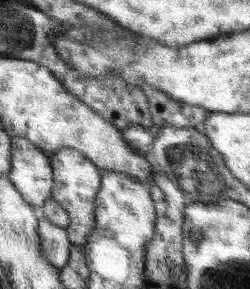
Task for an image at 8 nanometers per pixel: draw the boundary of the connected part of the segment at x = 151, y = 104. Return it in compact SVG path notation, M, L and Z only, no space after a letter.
M143 84L140 91L147 94L148 110L152 117L152 123L159 126L167 122L177 127L199 128L203 119L207 119L207 115L211 112L199 106L173 100L169 94L147 84Z

